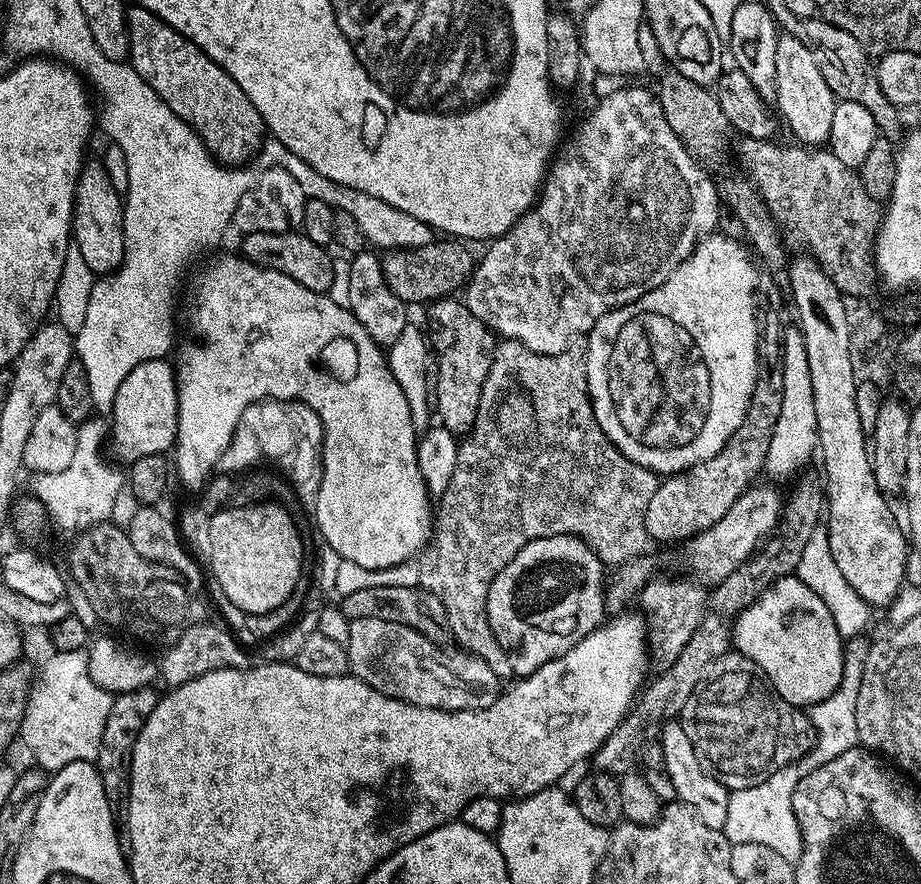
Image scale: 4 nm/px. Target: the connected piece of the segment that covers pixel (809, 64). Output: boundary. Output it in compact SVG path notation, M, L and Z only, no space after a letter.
M787 34L781 35L778 51L774 53L774 74L776 75L775 107L780 107L788 128L797 136L795 138L804 146L820 146L830 134L830 124L837 99L832 95L830 86L826 86L826 78L822 78L822 70L818 70L818 62L814 62L810 50L798 42L798 38Z

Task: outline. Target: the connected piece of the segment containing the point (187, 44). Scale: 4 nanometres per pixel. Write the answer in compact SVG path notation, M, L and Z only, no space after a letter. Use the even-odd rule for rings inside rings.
M139 6L127 9L128 47L132 69L200 135L200 141L217 161L244 166L263 148L266 129L262 114L246 98L242 86L219 68L194 42L162 22L150 10Z

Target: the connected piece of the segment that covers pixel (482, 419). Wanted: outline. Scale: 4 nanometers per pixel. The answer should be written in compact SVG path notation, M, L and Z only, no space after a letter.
M580 338L571 341L564 351L556 352L553 356L545 352L530 350L525 344L517 340L501 339L497 343L496 351L492 353L492 365L488 371L488 377L482 386L476 421L471 432L459 441L460 449L458 450L458 462L454 466L454 478L450 478L450 486L446 486L446 494L442 494L438 498L438 507L434 512L432 535L424 551L418 557L420 565L419 587L434 593L438 602L442 602L442 606L446 608L446 618L450 618L452 640L455 643L460 643L468 651L468 654L482 658L482 662L486 662L486 666L490 666L490 670L494 670L494 674L504 682L511 681L514 673L506 650L502 650L502 646L490 626L488 591L494 582L494 578L515 558L518 550L522 550L522 546L526 546L538 538L578 536L592 547L592 551L598 554L598 558L605 566L612 566L612 564L623 566L631 561L639 560L647 553L644 551L650 546L650 539L646 532L645 515L646 506L649 505L650 498L654 496L658 485L657 473L651 472L650 469L644 468L632 460L628 460L612 445L610 438L606 438L602 426L598 426L598 418L592 409L592 399L588 396L585 355L586 344Z

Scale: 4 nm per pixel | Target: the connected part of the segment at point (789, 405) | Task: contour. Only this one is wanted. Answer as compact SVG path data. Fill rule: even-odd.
M799 327L783 329L784 362L782 410L774 426L770 439L767 471L776 476L788 476L791 472L799 473L804 463L817 451L816 419L814 418L814 386L810 386L810 361L806 358L806 342Z

